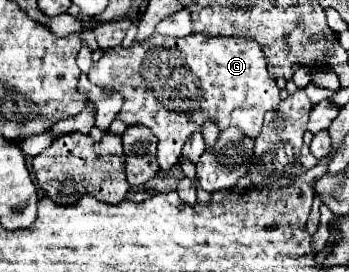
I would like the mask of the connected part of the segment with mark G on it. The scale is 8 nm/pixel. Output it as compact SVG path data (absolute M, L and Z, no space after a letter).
M193 33L187 37L163 37L151 35L145 41L133 41L129 47L113 47L103 53L103 57L91 65L89 81L103 87L107 93L119 91L125 95L123 111L119 119L127 125L147 125L155 131L159 139L157 161L161 171L169 171L179 163L181 149L193 133L201 131L205 119L213 117L219 129L239 127L247 137L257 137L263 127L263 117L267 111L275 111L279 99L279 87L275 79L267 73L267 61L257 41L249 37L207 37Z

